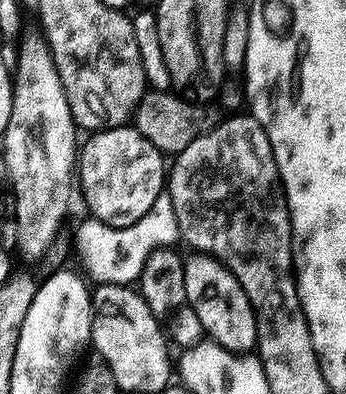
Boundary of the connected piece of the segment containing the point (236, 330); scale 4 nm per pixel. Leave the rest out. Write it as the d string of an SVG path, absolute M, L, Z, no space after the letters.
M198 250L193 254L187 255L184 260L184 290L186 291L186 304L192 310L196 310L196 318L200 318L200 326L203 333L209 339L213 340L230 352L246 354L257 345L258 331L256 330L256 318L252 306L248 302L248 298L244 294L244 290L240 286L240 282L230 273L230 269L226 267L222 261L217 260L216 263L204 262L207 253Z

